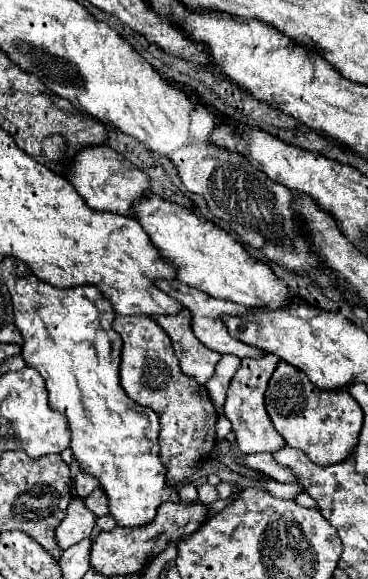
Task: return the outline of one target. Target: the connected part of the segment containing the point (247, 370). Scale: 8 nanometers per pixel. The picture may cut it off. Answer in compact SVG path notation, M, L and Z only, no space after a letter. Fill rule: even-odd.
M266 354L264 358L244 358L240 362L238 372L234 374L230 388L228 388L228 398L224 404L224 416L232 422L232 428L236 432L236 442L238 450L242 454L252 454L252 452L276 452L280 446L284 446L284 438L274 430L266 408L264 408L264 392L268 386L268 380L280 360L274 354Z

